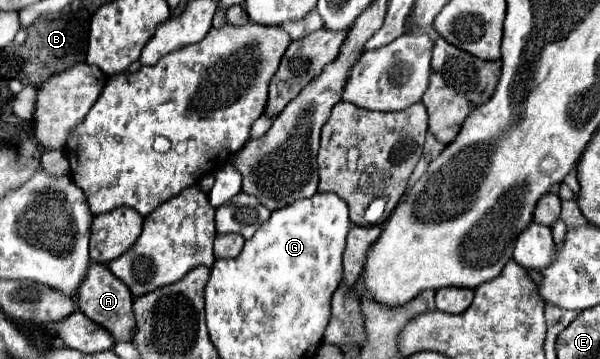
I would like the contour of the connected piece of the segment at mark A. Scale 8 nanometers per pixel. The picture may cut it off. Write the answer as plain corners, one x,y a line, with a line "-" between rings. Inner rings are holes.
90,263
88,273
86,273
84,281
80,283
80,289
78,289
76,297
78,297
80,311
86,317
90,317
92,321
96,321
102,327
106,327
110,333
114,333
116,341
130,341
132,339
132,329
134,329
132,293
128,291
128,287
116,275
112,275
108,265
104,265
104,263

